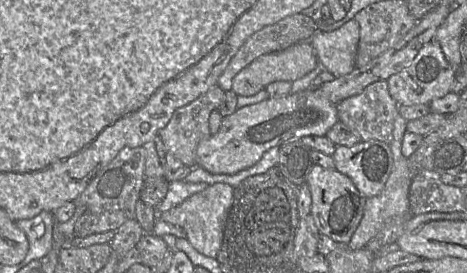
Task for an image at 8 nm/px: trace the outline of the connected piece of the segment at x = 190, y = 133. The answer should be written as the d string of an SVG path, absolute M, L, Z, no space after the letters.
M213 86L206 93L177 109L168 124L159 131L166 153L174 155L183 164L193 168L197 166L197 147L199 143L211 136L209 118L213 110L220 107L224 99L225 91L219 86Z

